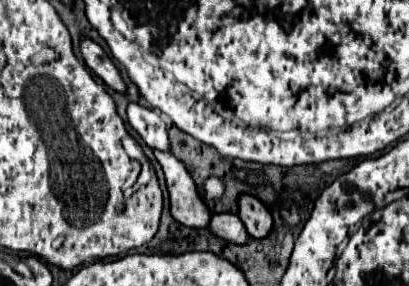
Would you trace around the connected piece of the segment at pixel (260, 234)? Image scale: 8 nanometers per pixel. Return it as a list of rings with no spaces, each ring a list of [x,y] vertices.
[[[244,194],[240,196],[238,206],[240,206],[238,216],[244,222],[244,226],[248,228],[248,234],[252,238],[266,238],[272,232],[272,226],[274,226],[272,214],[258,198]]]

